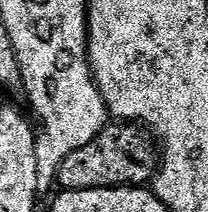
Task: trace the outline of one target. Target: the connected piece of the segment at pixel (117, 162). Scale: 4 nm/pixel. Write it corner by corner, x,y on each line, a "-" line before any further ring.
109,124
86,148
70,152
62,160
56,182
60,190
89,190
115,186
139,186
153,181
158,170
158,150
152,147
153,139
147,129
136,124

